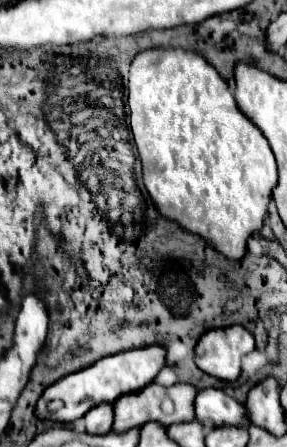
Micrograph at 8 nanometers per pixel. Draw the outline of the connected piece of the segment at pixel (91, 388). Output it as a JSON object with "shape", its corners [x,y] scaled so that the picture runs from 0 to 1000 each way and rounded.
{"shape":[[[502,774],[474,783],[411,787],[397,796],[369,796],[328,810],[307,823],[251,832],[181,864],[153,872],[153,881],[125,899],[125,935],[132,940],[181,940],[181,944],[258,944],[286,935],[314,913],[355,899],[404,899],[418,886],[453,881],[481,868],[502,868],[530,855],[530,846],[578,819],[578,779],[571,774]]]}

